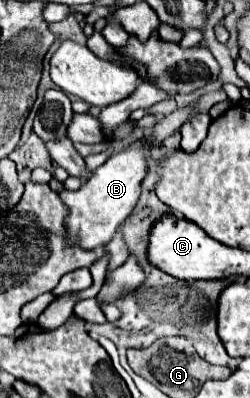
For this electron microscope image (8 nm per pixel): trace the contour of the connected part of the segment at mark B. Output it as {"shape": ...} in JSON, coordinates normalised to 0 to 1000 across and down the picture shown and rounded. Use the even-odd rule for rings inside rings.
{"shape":[[[520,367],[512,377],[440,392],[376,437],[296,482],[240,482],[240,503],[272,523],[256,548],[264,608],[328,628],[384,628],[424,618],[464,588],[472,568],[512,548],[560,492],[560,457],[584,442],[584,377]]]}

